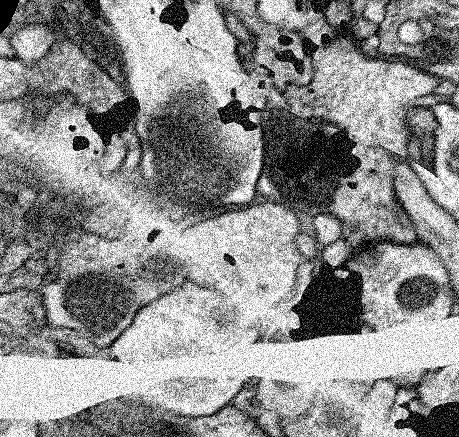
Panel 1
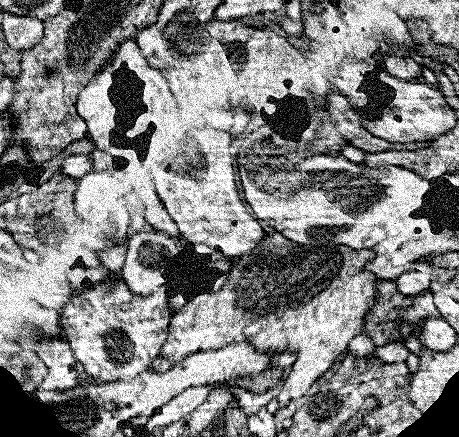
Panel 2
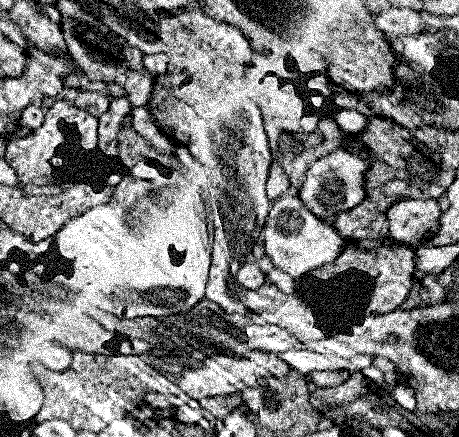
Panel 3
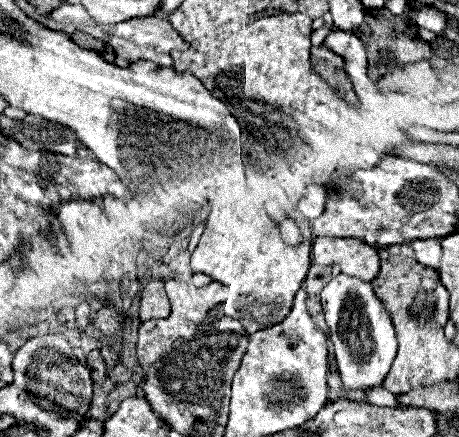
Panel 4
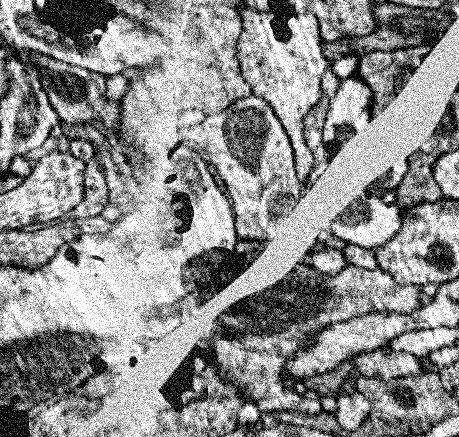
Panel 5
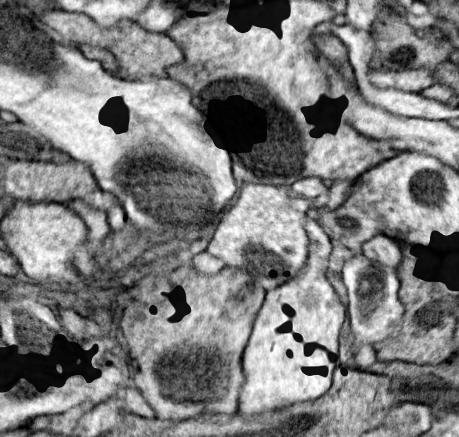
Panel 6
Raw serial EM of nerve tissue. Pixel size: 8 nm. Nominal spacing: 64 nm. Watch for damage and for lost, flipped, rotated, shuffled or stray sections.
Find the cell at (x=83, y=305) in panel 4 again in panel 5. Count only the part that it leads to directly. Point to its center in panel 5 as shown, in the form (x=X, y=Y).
(x=74, y=94)

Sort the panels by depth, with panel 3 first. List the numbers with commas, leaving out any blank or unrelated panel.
3, 5, 2, 6, 1, 4

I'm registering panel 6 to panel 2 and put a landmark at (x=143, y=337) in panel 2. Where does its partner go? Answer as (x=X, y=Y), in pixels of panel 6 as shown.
(x=397, y=176)

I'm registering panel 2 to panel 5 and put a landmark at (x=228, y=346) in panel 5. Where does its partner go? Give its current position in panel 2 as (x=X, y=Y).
(x=341, y=287)

